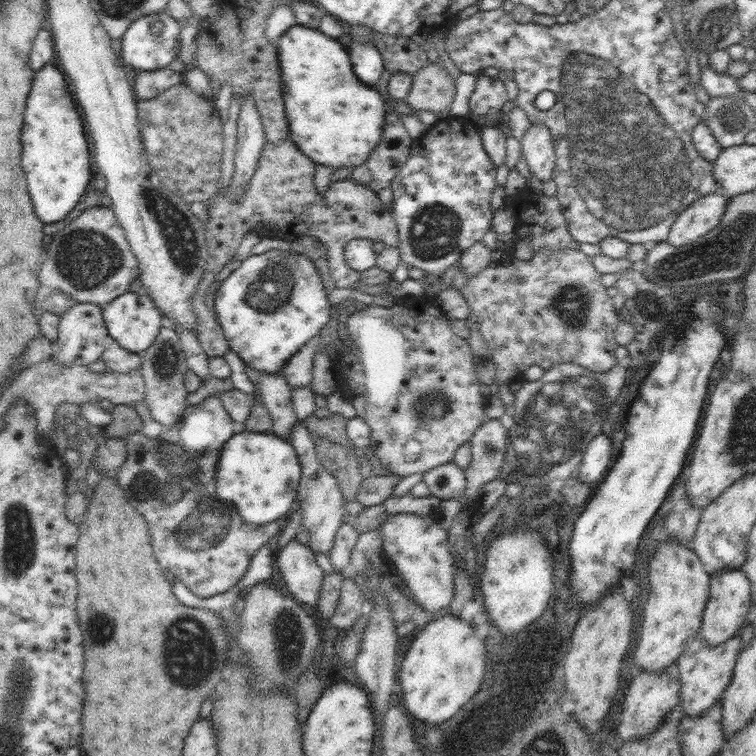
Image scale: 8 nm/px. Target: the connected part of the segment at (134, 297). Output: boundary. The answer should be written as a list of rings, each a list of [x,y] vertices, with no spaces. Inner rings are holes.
[[[127,291],[112,302],[102,307],[103,319],[110,337],[130,353],[144,354],[145,350],[154,343],[164,323],[164,318],[158,310],[152,297],[143,292]]]

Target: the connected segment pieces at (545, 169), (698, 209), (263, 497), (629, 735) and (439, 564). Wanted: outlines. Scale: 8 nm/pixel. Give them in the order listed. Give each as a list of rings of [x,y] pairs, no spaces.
[[[531,124],[528,127],[527,134],[522,138],[522,154],[529,164],[531,174],[534,175],[536,183],[546,182],[552,176],[555,167],[555,147],[552,142],[552,132],[544,124]]]
[[[716,193],[697,198],[669,228],[667,241],[673,247],[701,240],[722,221],[727,198]]]
[[[238,429],[225,443],[218,460],[216,492],[219,498],[238,508],[241,519],[252,527],[265,525],[284,514],[296,502],[301,464],[287,439],[273,432],[248,432]]]
[[[675,667],[665,670],[662,674],[648,674],[640,668],[640,674],[631,680],[628,692],[624,696],[622,713],[618,725],[621,742],[630,740],[643,740],[663,725],[670,711],[680,705],[680,683],[677,680]]]
[[[402,512],[388,515],[380,529],[383,536],[384,555],[388,563],[394,565],[397,580],[411,591],[410,598],[422,608],[424,613],[429,612],[437,616],[446,611],[455,595],[454,565],[447,530],[440,526],[440,522],[429,521],[429,518],[421,514]]]

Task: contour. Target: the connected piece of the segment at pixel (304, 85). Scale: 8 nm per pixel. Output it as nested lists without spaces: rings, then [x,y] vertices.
[[[296,23],[284,31],[276,45],[282,70],[286,119],[292,141],[316,164],[323,164],[333,169],[364,165],[370,152],[374,150],[374,146],[378,146],[384,134],[387,108],[378,90],[374,86],[362,83],[356,77],[350,64],[349,48],[346,50],[338,38],[335,39],[318,29]]]

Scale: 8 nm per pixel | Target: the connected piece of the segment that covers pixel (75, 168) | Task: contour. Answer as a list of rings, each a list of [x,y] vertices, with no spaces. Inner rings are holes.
[[[44,66],[42,70],[38,70],[34,74],[34,82],[32,82],[32,90],[28,96],[28,104],[26,104],[26,112],[24,112],[24,128],[22,128],[22,168],[26,172],[28,178],[28,190],[30,190],[30,198],[34,204],[34,210],[38,214],[38,218],[44,224],[50,222],[58,222],[74,210],[76,204],[84,198],[86,186],[90,182],[90,150],[88,150],[88,142],[86,134],[84,134],[84,119],[80,109],[74,105],[74,100],[68,90],[68,81],[66,76],[62,76],[62,72],[58,72],[54,66]]]

